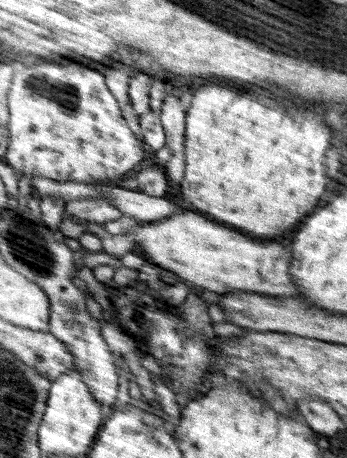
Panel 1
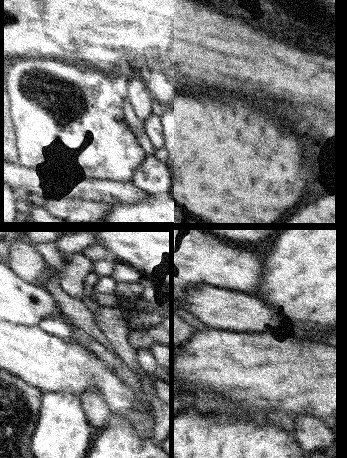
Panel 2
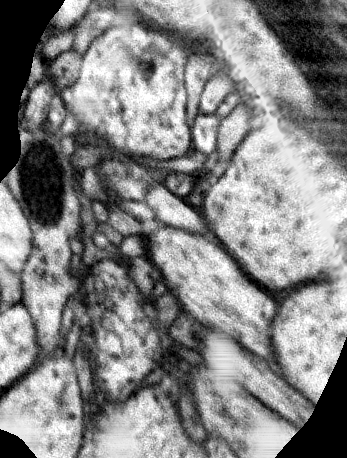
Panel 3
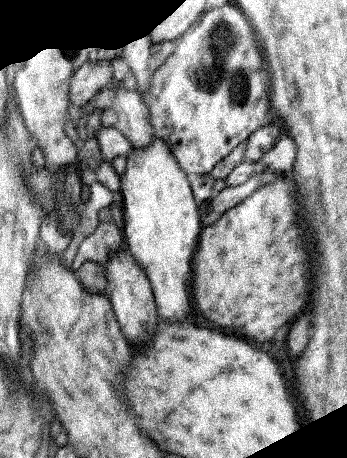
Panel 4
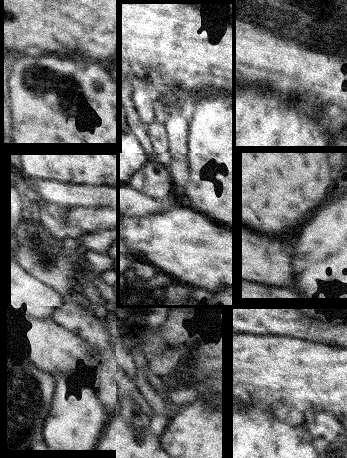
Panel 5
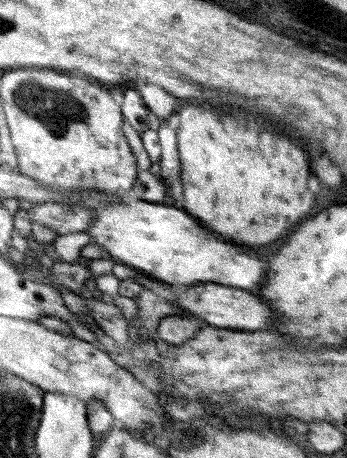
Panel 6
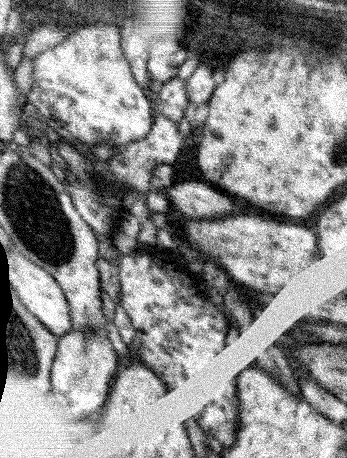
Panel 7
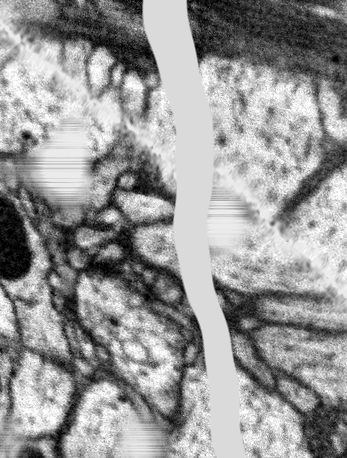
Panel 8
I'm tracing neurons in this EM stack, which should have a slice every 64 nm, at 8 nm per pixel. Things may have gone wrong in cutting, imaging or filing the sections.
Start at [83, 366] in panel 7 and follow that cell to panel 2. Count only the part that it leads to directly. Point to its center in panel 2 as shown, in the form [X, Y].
[63, 436]

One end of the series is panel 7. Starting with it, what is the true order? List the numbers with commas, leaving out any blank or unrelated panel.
7, 8, 3, 1, 5, 2, 6, 4

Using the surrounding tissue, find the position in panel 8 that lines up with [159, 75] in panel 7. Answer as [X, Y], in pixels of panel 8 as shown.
[97, 78]

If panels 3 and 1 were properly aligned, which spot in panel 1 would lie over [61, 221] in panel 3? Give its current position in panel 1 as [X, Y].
[64, 270]

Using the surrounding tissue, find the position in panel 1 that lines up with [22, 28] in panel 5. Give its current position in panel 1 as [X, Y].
[19, 38]

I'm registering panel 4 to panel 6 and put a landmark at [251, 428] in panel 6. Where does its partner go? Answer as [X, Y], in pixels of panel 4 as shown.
[41, 391]

